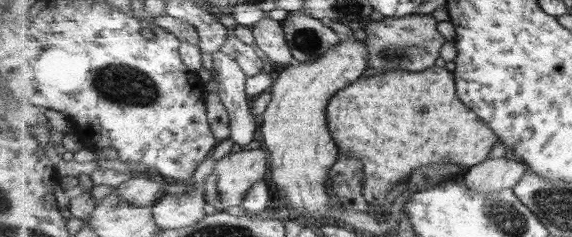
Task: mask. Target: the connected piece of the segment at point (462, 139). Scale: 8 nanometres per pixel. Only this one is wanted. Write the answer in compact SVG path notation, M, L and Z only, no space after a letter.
M432 66L419 72L390 70L362 76L332 97L327 115L332 137L339 146L338 161L328 173L330 194L337 199L341 209L366 213L369 203L382 205L391 187L401 181L410 181L410 173L416 167L446 161L469 169L486 161L499 142L495 130L460 101L455 72L448 71L444 66Z

